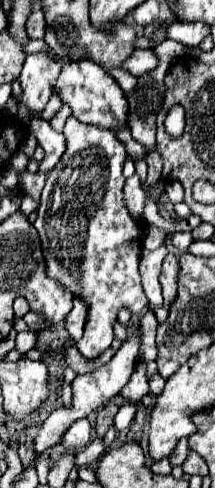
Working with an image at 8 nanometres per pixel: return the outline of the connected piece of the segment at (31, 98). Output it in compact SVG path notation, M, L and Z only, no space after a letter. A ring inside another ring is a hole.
M32 53L26 57L18 81L24 91L22 101L30 111L36 113L44 109L52 95L54 79L58 79L60 69L62 65L48 57L48 53Z

